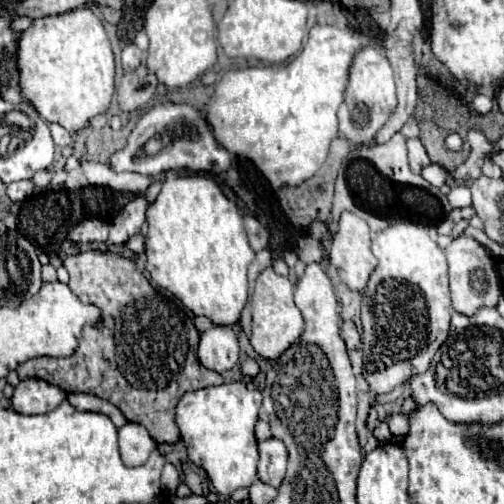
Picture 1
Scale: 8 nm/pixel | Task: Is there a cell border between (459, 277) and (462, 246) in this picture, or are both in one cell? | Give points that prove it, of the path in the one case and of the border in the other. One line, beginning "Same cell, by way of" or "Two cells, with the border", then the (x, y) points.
Same cell, by way of (455, 251)

